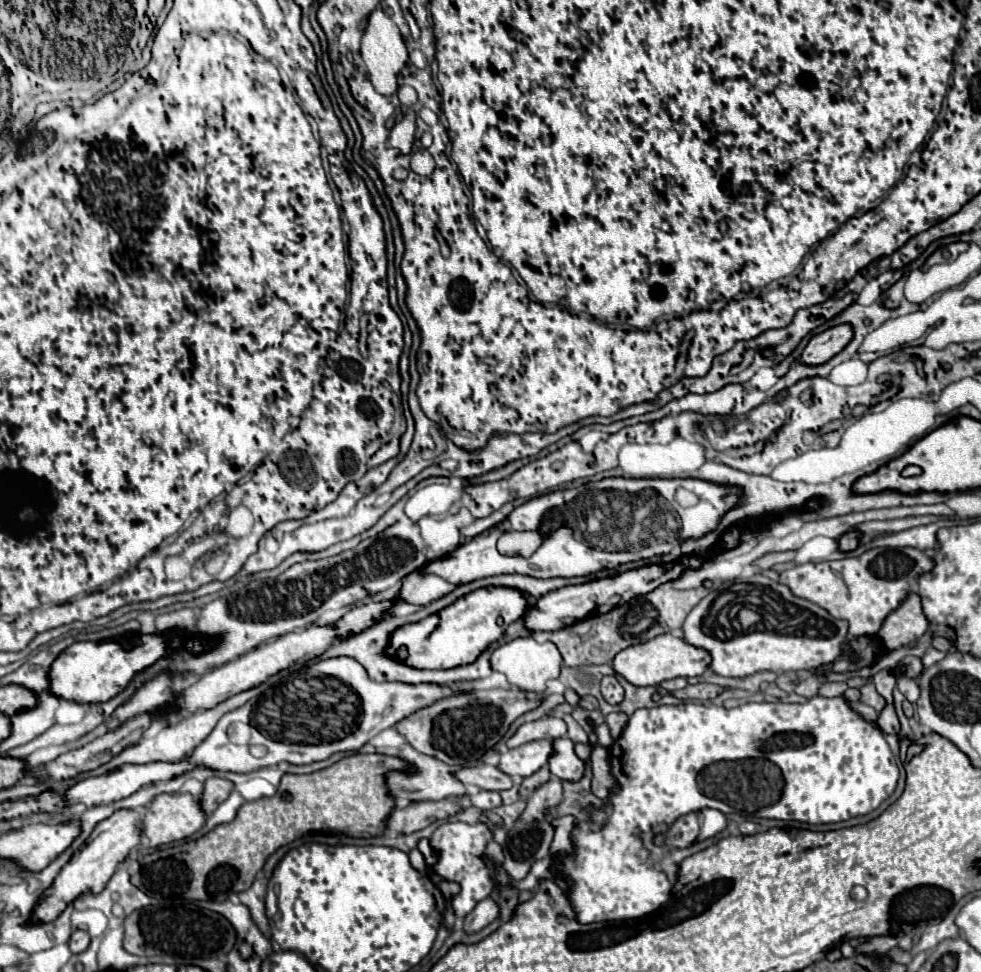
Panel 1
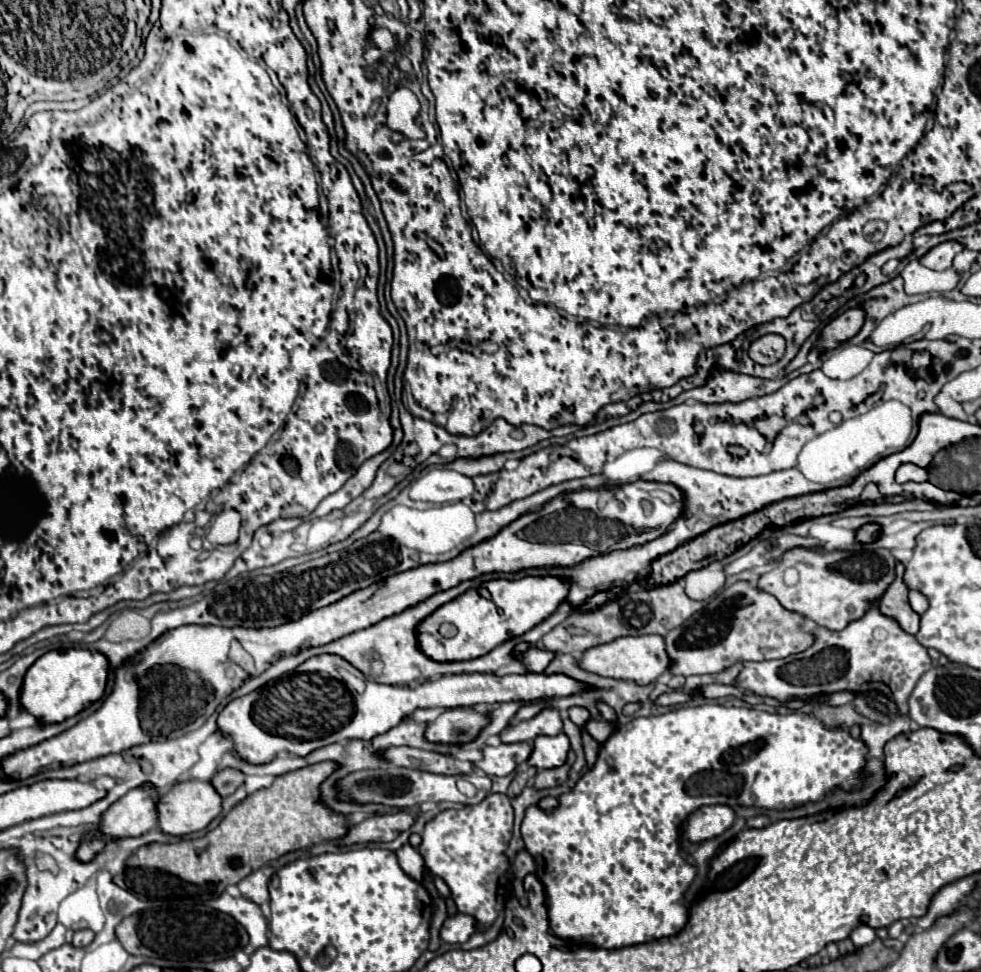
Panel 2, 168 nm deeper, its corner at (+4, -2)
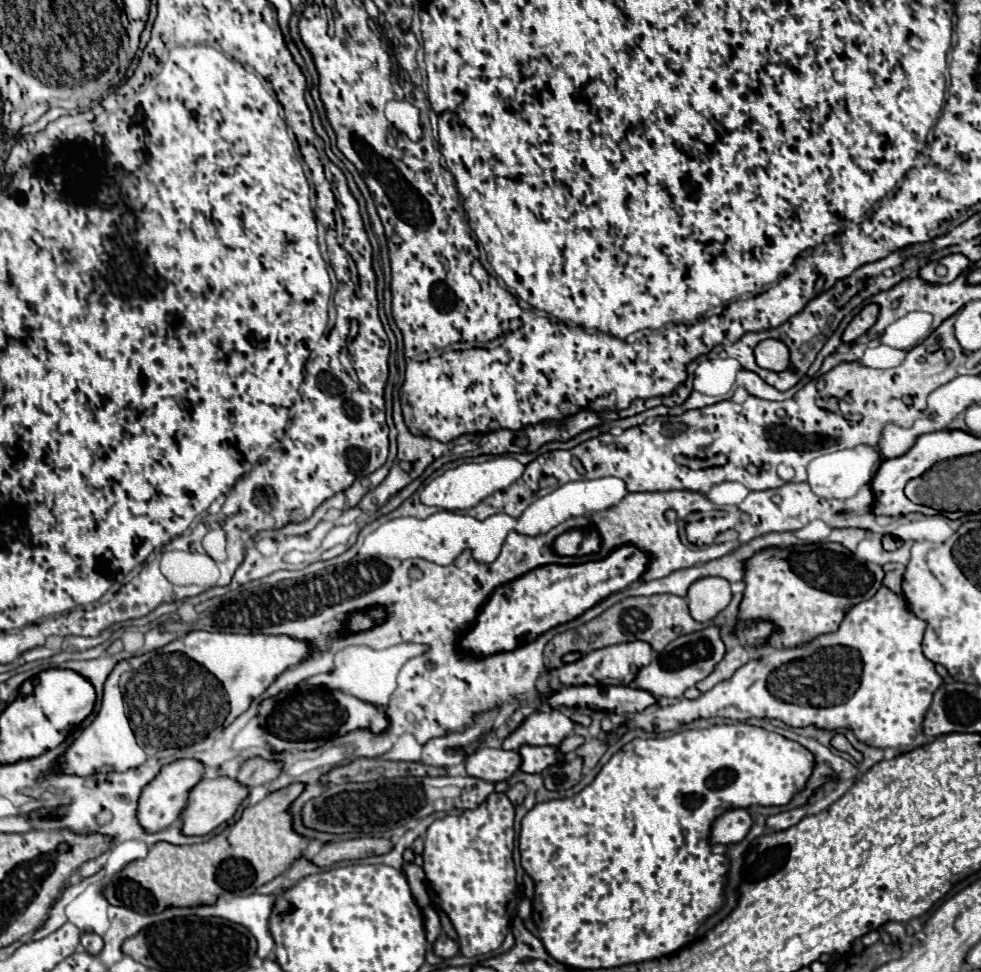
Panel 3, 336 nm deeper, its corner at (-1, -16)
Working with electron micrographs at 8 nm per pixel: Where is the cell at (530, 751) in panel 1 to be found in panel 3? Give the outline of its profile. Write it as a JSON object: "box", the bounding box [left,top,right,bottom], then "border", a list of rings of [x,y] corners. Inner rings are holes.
{"box":[466,748,522,784],"border":[[[482,748],[480,752],[472,754],[466,760],[466,772],[468,776],[496,784],[512,778],[512,774],[520,768],[520,764],[522,764],[522,758],[518,752]]]}

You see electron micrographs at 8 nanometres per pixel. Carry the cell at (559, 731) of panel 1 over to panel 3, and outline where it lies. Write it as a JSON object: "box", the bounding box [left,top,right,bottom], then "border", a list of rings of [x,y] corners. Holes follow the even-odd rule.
{"box":[504,710,574,750],"border":[[[560,710],[536,712],[526,716],[524,724],[504,740],[504,750],[520,750],[522,746],[558,746],[574,728],[574,722]]]}

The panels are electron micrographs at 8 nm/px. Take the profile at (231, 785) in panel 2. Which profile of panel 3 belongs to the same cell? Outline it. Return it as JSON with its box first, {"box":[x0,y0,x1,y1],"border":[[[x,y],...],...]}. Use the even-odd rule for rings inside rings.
{"box":[236,758,282,788],"border":[[[250,758],[242,764],[236,780],[246,786],[246,788],[256,788],[256,786],[266,786],[272,780],[278,778],[282,764],[280,762],[268,762],[262,758]]]}

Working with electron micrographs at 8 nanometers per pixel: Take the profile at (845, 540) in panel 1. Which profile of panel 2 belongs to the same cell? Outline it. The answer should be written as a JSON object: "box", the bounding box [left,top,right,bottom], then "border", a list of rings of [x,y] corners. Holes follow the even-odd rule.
{"box":[857,524,881,542],"border":[[[865,524],[863,528],[857,530],[857,540],[859,542],[873,542],[873,540],[877,540],[879,532],[881,532],[879,524]]]}

